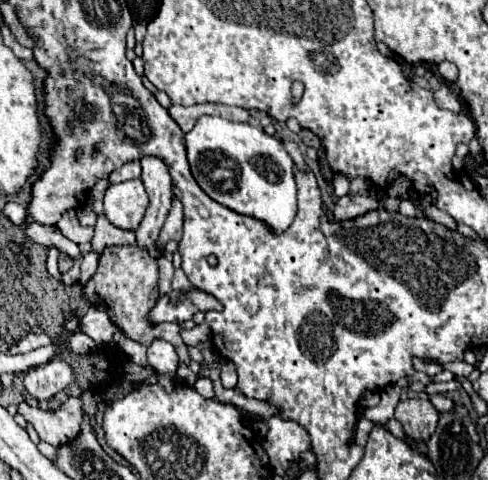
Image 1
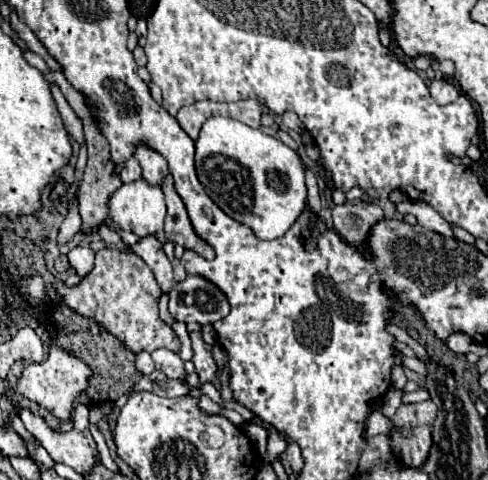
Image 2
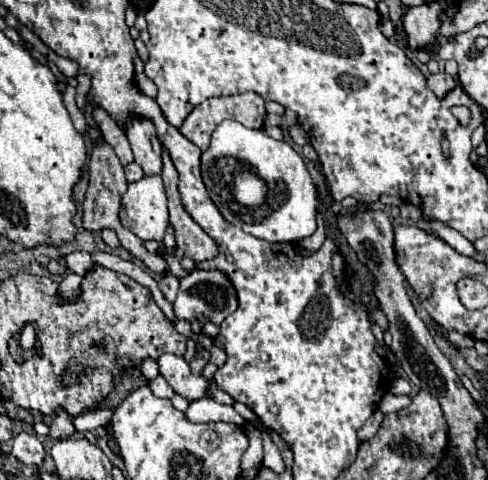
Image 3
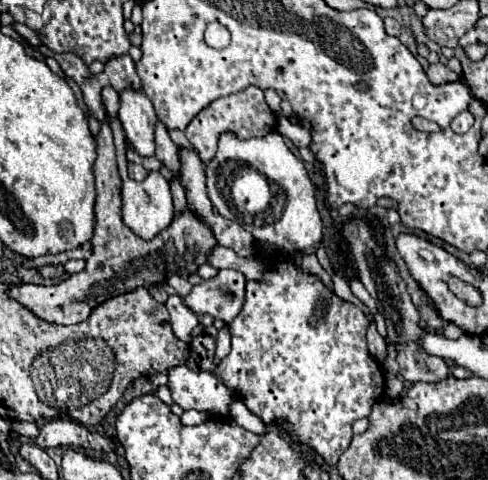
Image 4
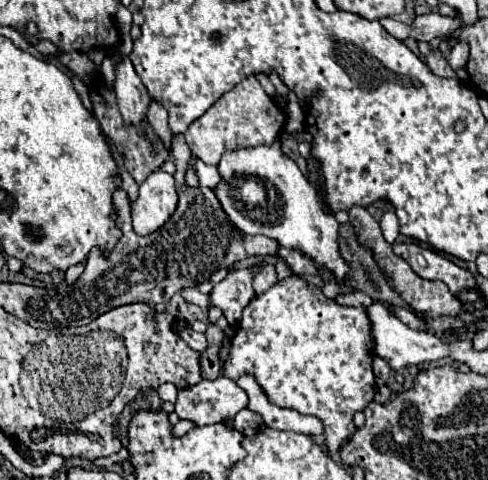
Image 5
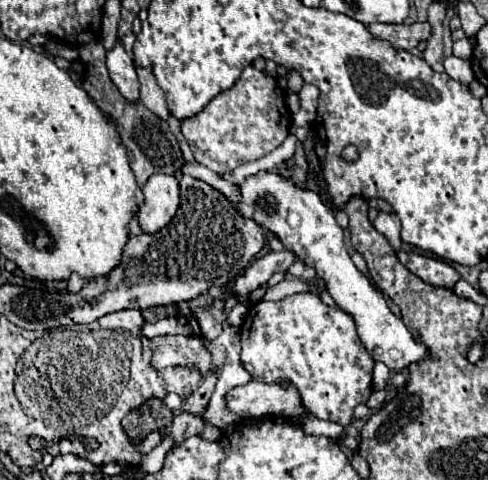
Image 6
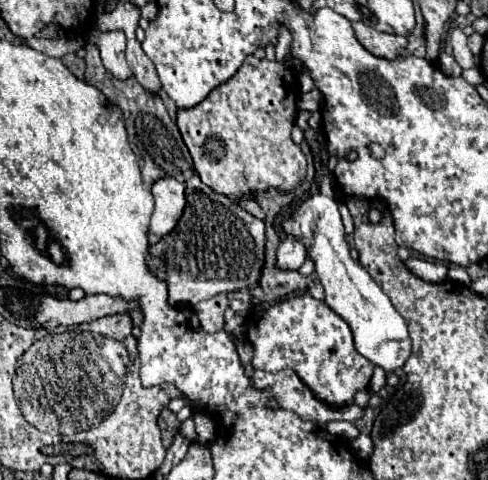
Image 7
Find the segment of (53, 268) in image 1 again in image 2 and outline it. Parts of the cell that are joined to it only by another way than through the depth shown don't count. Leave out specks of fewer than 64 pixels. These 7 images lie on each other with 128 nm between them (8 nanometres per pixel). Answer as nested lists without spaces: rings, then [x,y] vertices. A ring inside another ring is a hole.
[[[74,196],[74,202],[70,204],[70,210],[66,214],[66,222],[62,224],[62,230],[60,230],[60,246],[66,244],[80,230],[80,224],[82,224],[82,220],[78,214],[78,200]]]

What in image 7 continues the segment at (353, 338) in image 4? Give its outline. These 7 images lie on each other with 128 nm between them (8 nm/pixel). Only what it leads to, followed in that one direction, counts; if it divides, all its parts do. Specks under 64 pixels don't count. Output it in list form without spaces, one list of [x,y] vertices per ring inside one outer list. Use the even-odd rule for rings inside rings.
[[[302,294],[258,310],[256,318],[252,328],[248,326],[248,338],[254,348],[254,368],[266,372],[292,368],[320,400],[332,406],[344,406],[352,402],[358,390],[368,388],[374,364],[356,352],[348,324],[326,302]]]

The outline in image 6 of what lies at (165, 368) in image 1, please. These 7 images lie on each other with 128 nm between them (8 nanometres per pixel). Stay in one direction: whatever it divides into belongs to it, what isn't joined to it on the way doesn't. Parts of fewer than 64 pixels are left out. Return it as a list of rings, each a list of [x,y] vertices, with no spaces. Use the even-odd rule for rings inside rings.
[[[250,380],[244,386],[232,388],[226,394],[228,408],[246,418],[306,418],[310,412],[304,408],[294,384],[264,384],[262,380]],[[182,412],[180,416],[176,416],[172,420],[172,428],[170,428],[170,434],[172,434],[172,440],[174,440],[172,448],[178,448],[188,436],[200,434],[202,428],[204,428],[204,420],[202,418],[192,416],[188,412]]]

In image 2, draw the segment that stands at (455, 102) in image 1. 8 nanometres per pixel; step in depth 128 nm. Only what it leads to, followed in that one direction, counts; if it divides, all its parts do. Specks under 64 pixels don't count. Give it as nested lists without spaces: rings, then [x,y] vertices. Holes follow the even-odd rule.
[[[440,78],[440,80],[432,80],[430,84],[430,94],[432,98],[438,102],[438,104],[450,104],[454,102],[460,92],[456,90],[456,86],[452,82],[448,82],[446,78]]]

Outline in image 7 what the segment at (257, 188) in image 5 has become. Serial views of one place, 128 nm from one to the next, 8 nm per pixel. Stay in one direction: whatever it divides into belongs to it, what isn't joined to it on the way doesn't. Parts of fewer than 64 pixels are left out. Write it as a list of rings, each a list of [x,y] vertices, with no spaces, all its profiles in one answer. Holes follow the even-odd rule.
[[[322,194],[310,196],[306,202],[300,204],[290,220],[282,222],[282,228],[286,234],[292,234],[306,244],[308,256],[314,260],[320,284],[324,286],[324,302],[350,326],[356,350],[374,366],[380,366],[386,372],[402,368],[412,348],[408,326],[392,306],[390,298],[372,280],[372,276],[350,258],[336,200]]]

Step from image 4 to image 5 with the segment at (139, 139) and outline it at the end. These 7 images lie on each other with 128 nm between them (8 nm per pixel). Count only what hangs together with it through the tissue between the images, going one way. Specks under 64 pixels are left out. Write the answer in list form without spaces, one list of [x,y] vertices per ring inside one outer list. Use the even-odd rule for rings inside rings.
[[[122,56],[122,60],[118,60],[114,64],[114,70],[116,70],[114,92],[118,96],[118,106],[120,106],[122,118],[126,124],[136,124],[146,116],[150,96],[142,84],[140,76],[136,76],[136,70],[128,56]]]

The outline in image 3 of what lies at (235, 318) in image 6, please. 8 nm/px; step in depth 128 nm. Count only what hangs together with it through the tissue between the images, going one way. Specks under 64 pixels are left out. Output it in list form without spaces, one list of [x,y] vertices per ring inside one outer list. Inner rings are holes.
[[[194,270],[186,278],[180,280],[180,290],[178,298],[174,302],[174,314],[176,318],[182,320],[208,320],[214,324],[222,324],[224,318],[228,318],[232,312],[236,312],[238,300],[236,300],[236,290],[232,288],[232,282],[224,272],[220,270]]]

